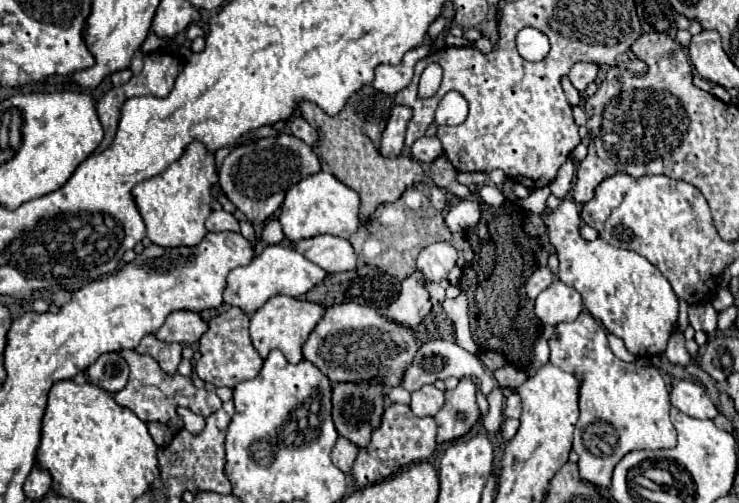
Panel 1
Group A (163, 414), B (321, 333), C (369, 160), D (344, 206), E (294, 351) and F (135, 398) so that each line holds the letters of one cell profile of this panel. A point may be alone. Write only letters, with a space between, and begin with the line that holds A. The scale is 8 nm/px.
A F
B
C
D
E

